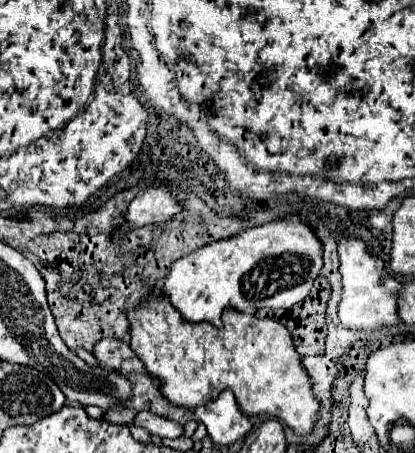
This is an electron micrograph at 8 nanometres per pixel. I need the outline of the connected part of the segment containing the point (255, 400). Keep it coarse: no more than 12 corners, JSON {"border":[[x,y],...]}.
{"border":[[163,295],[127,313],[169,403],[231,389],[297,435],[321,401],[283,323],[185,321]]}

